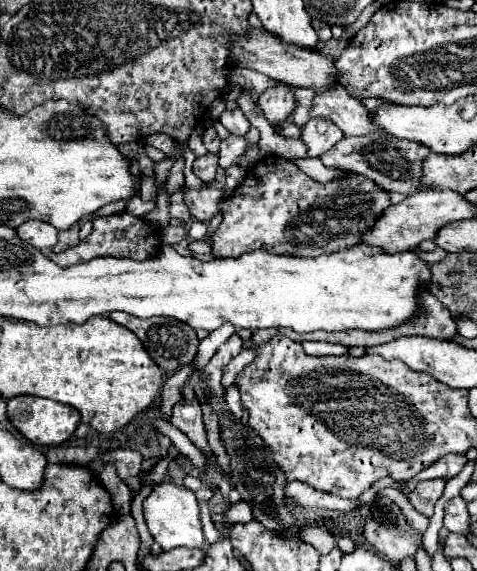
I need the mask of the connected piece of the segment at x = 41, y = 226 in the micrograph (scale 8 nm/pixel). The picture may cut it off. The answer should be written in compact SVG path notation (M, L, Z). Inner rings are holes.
M26 221L16 229L16 233L40 251L50 251L58 243L58 231L42 221Z

